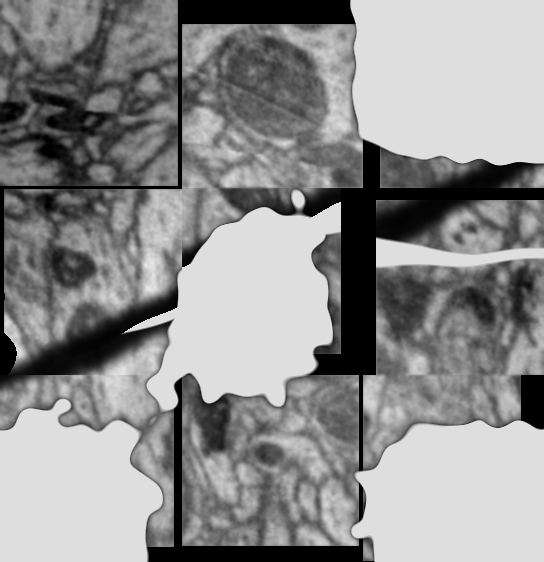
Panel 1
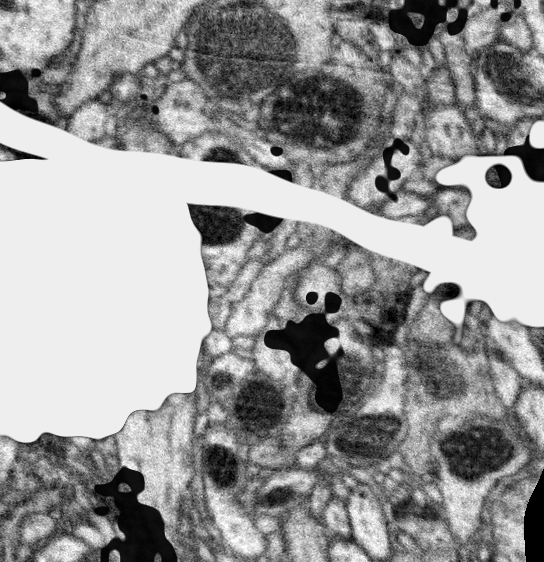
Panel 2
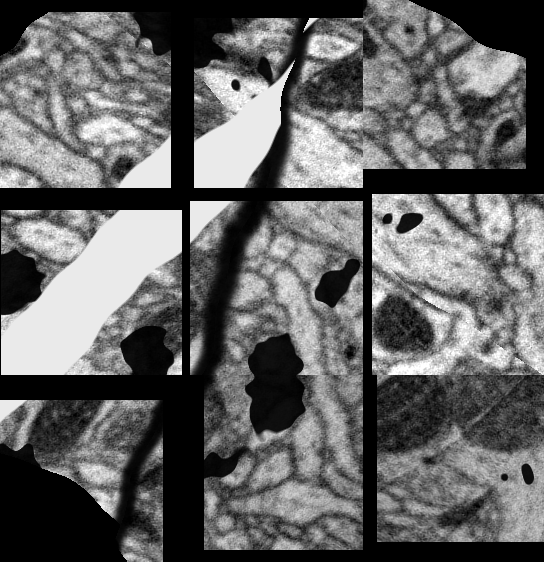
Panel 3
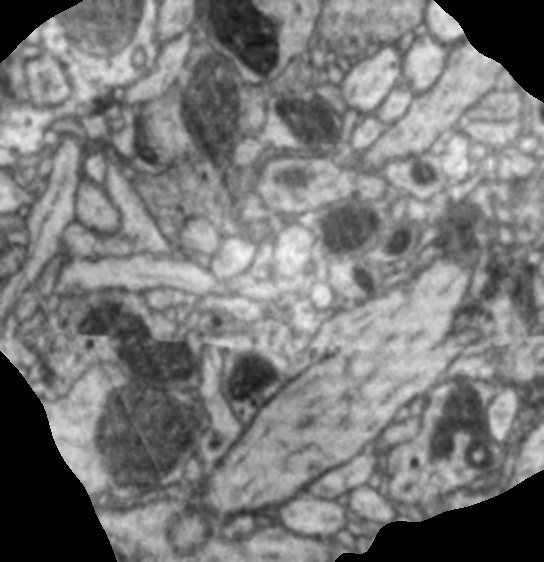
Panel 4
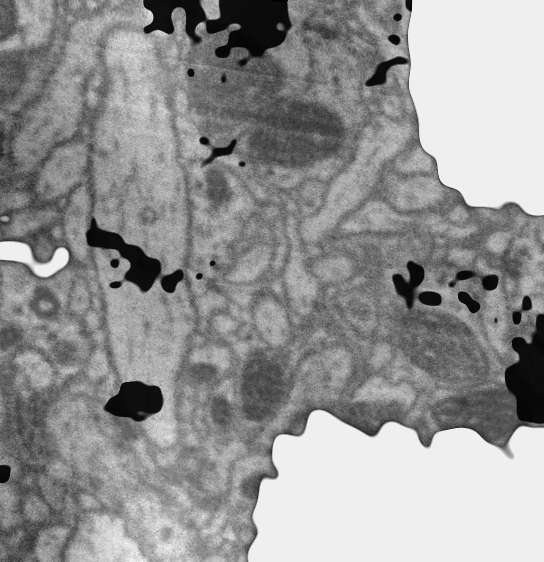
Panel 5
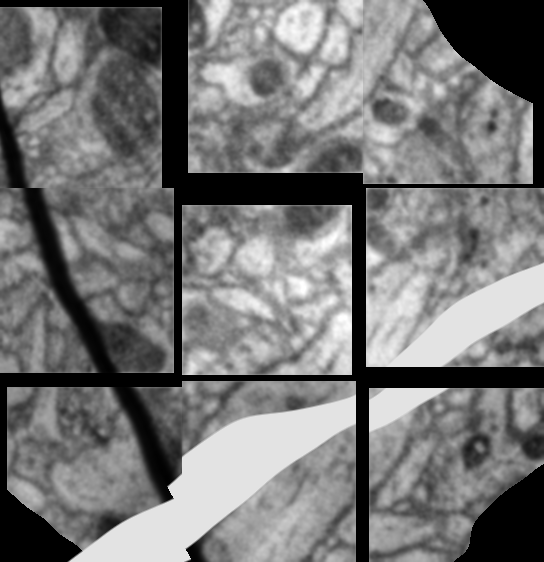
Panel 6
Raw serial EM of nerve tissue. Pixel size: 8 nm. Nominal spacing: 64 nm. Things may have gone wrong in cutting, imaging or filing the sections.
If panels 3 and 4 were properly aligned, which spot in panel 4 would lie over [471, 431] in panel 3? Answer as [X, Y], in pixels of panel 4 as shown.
[116, 394]

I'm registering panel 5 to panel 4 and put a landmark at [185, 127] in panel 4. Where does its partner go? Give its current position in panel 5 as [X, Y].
[439, 314]

